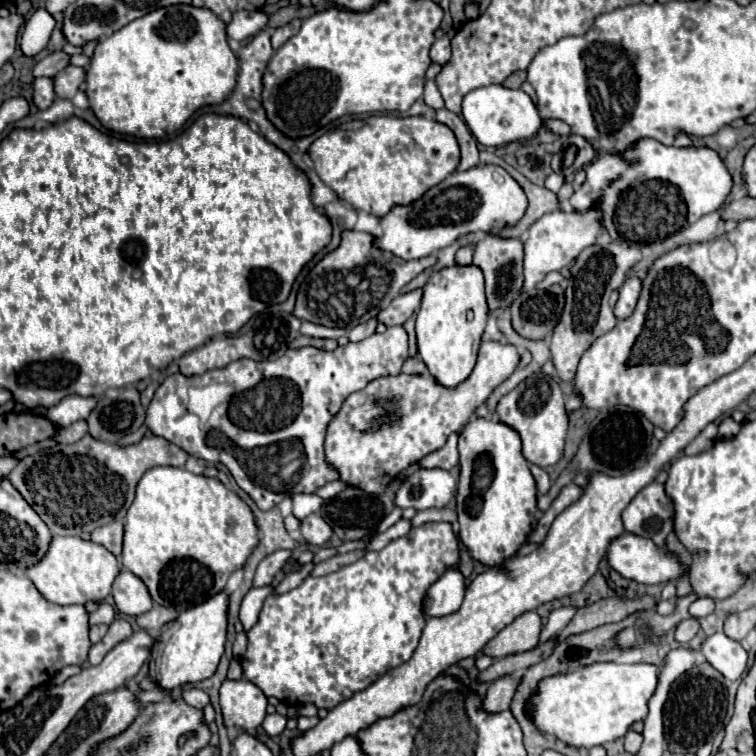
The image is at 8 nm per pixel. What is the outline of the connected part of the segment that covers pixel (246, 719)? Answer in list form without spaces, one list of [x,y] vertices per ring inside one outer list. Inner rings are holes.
[[[226,680],[220,688],[220,708],[226,728],[254,734],[266,716],[266,696],[250,680]]]

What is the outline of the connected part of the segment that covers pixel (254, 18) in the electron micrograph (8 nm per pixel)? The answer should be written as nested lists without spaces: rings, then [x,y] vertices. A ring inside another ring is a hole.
[[[238,10],[232,22],[226,26],[228,38],[246,40],[256,36],[260,30],[268,28],[268,16],[262,10]]]

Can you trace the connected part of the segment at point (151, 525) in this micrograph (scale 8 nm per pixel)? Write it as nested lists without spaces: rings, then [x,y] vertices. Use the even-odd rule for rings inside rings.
[[[158,466],[150,468],[138,482],[136,498],[124,526],[122,566],[146,584],[156,604],[184,612],[222,592],[228,578],[246,564],[258,542],[258,526],[252,510],[220,480],[192,474],[186,468]]]

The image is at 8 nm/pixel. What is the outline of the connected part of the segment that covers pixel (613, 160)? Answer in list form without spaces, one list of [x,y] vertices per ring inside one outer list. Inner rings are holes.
[[[644,138],[636,144],[634,150],[628,150],[620,156],[598,156],[590,166],[586,168],[586,180],[584,184],[574,190],[570,196],[570,204],[576,210],[588,210],[594,200],[602,198],[602,210],[604,210],[604,226],[610,232],[610,236],[616,242],[626,242],[628,246],[640,246],[656,240],[664,240],[690,224],[694,224],[700,216],[710,214],[718,210],[730,188],[732,188],[732,176],[728,174],[728,168],[720,160],[720,156],[710,148],[674,148],[664,146],[652,138]]]

